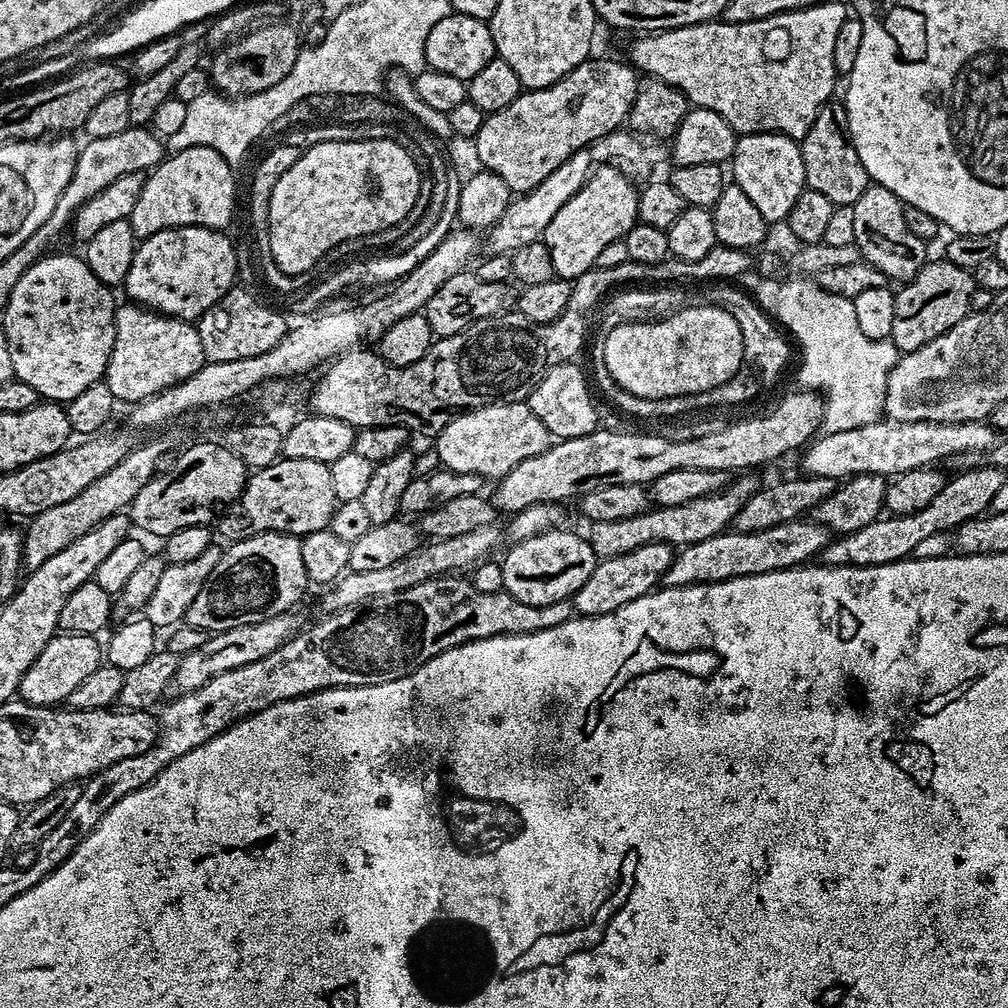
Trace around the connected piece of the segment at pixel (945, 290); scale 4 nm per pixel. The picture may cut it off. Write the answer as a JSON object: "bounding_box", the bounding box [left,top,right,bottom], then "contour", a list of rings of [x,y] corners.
{"bounding_box":[890,259,977,353],"contour":[[[947,259],[925,263],[924,269],[896,292],[894,330],[890,339],[897,353],[918,350],[962,322],[969,315],[972,294],[977,287],[971,271],[952,265]]]}

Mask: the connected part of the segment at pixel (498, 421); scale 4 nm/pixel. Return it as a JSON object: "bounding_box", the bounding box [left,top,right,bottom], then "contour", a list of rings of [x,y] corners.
{"bounding_box":[434,402,554,482],"contour":[[[497,402],[453,415],[435,440],[434,447],[443,467],[452,472],[476,472],[485,481],[495,482],[510,474],[518,462],[526,462],[526,458],[545,452],[554,438],[546,426],[538,422],[538,414],[534,414],[527,403]]]}

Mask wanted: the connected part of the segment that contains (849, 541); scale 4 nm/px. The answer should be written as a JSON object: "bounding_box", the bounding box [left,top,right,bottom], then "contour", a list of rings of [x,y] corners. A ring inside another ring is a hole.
{"bounding_box":[819,466,1006,568],"contour":[[[977,466],[957,471],[955,474],[957,476],[953,480],[952,477],[945,479],[942,494],[935,496],[930,506],[925,506],[914,514],[884,514],[880,519],[870,522],[870,526],[862,526],[862,530],[837,535],[821,550],[819,563],[830,568],[865,568],[909,559],[914,546],[925,541],[930,535],[939,532],[951,533],[968,520],[973,520],[975,516],[985,515],[993,507],[996,495],[1006,481],[1005,469],[991,466]]]}

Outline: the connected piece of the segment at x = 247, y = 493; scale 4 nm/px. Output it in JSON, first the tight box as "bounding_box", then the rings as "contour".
{"bounding_box":[218,458,337,542],"contour":[[[281,458],[270,466],[255,469],[249,475],[244,493],[231,505],[229,512],[232,513],[221,515],[218,525],[228,542],[244,540],[254,532],[285,532],[302,537],[329,527],[337,503],[328,465],[310,462],[310,458]]]}

